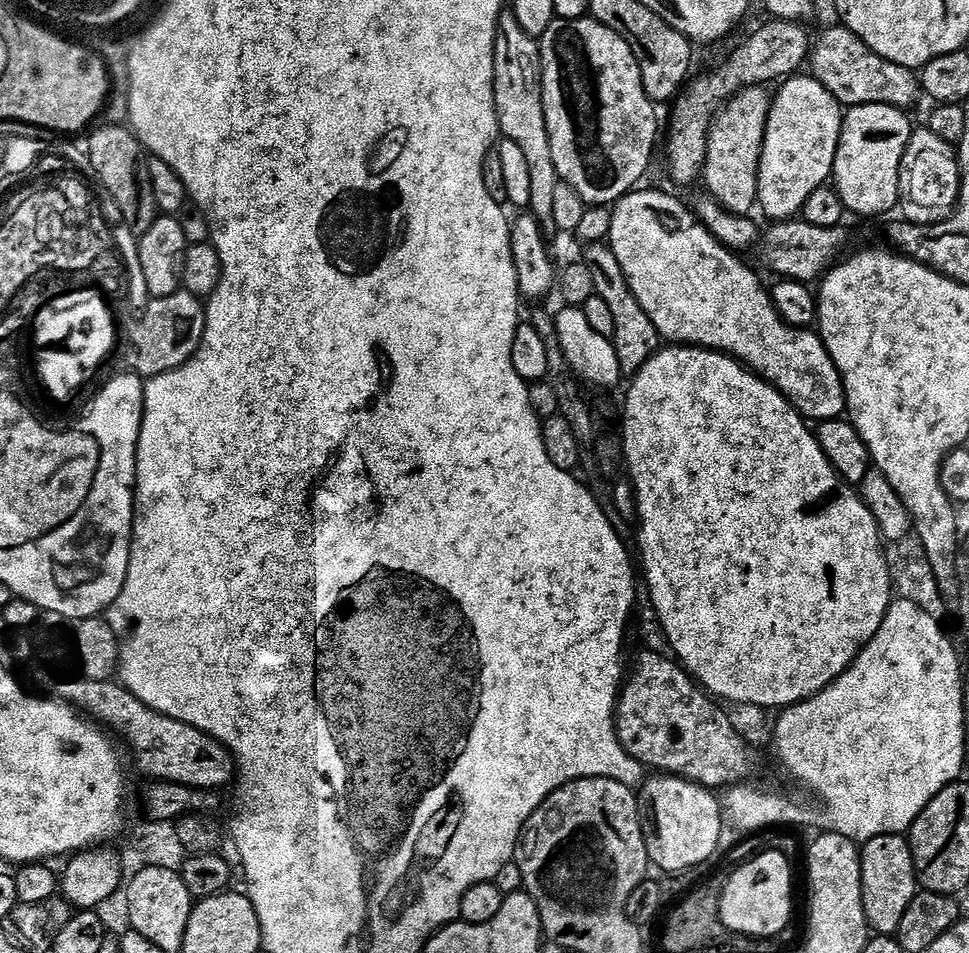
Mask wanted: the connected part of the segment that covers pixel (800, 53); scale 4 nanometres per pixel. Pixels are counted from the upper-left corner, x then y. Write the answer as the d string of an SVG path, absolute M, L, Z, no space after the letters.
M775 18L767 22L717 72L701 80L693 79L675 97L671 105L672 129L668 132L668 172L674 183L692 184L701 179L708 153L708 129L725 101L749 86L768 86L771 80L780 82L791 78L803 69L800 68L803 64L805 67L809 63L814 40L808 37L803 23Z

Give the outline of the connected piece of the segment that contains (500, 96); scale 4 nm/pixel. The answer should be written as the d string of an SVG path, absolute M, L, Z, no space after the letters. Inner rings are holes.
M510 10L500 13L496 27L494 50L494 82L492 93L496 103L496 123L503 139L514 142L530 166L530 202L528 208L541 229L555 229L554 186L558 183L554 158L550 154L550 138L546 130L544 100L540 96L539 43L514 18Z

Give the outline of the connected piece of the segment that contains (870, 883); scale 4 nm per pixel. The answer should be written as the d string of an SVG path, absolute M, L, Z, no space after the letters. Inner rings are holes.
M900 834L879 836L867 841L860 848L860 873L864 913L869 929L882 936L892 936L902 922L902 914L906 914L906 906L910 906L918 891L909 841Z

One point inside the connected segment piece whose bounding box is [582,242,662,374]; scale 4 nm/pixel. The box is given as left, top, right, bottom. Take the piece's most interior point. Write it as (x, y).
(635, 340)

